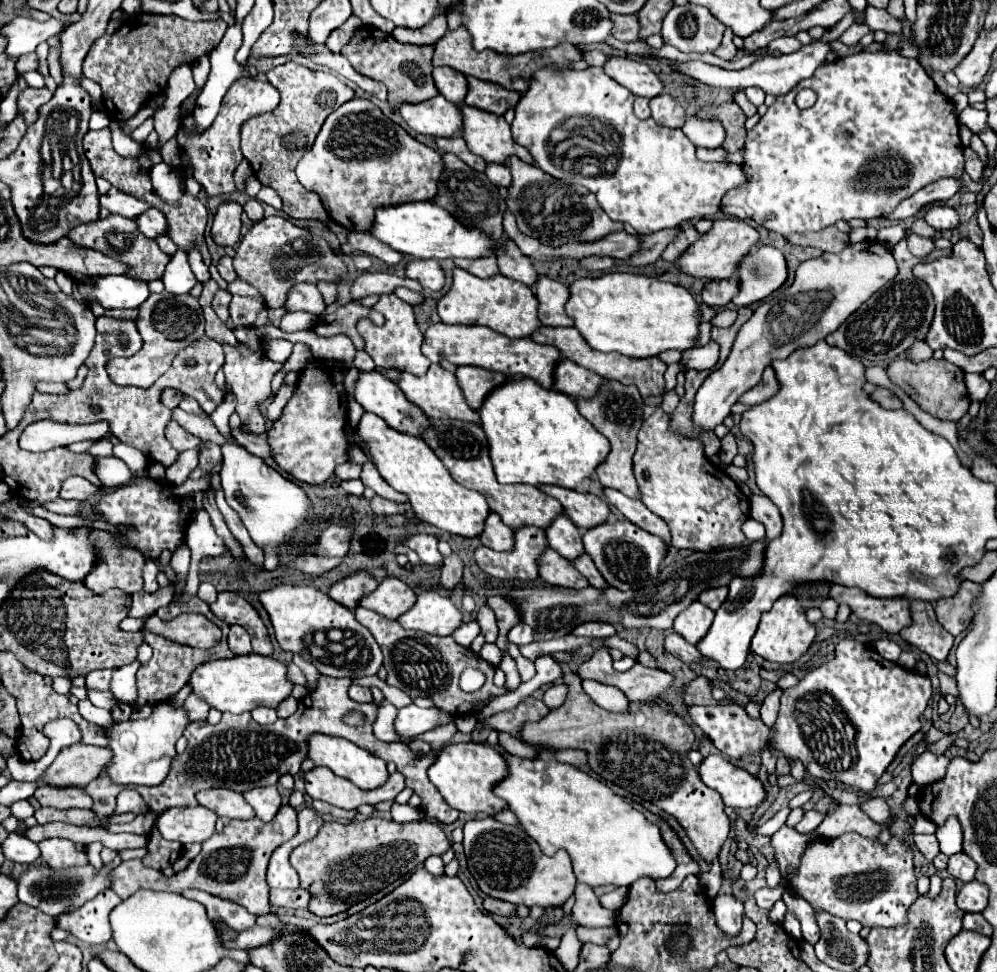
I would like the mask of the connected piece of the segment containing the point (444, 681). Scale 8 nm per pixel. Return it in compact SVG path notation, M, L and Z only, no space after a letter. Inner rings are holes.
M361 606L355 610L355 618L373 634L373 638L381 646L383 666L387 670L385 682L389 686L403 690L411 698L417 698L417 696L431 698L437 708L443 708L443 712L449 712L451 716L465 716L473 712L473 706L477 702L505 694L505 688L497 688L493 684L495 668L487 664L485 660L481 660L477 654L473 654L471 650L459 646L451 636L443 638L443 636L433 636L433 634L425 634L417 630L405 630L399 622L389 620L373 610L365 610ZM467 666L479 668L487 676L485 686L471 694L459 688L459 676Z

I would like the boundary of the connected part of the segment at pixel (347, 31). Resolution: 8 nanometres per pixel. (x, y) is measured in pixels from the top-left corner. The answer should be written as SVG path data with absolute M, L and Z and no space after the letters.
M351 16L341 28L337 28L337 30L331 32L331 36L327 38L327 46L329 46L333 52L339 52L339 50L351 40L353 32L355 32L357 28L361 28L361 26L363 26L363 22L361 22L357 16Z

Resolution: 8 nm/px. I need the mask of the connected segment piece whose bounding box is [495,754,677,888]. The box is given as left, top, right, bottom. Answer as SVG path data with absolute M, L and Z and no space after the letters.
M505 754L505 760L509 764L509 776L495 786L495 794L509 804L509 810L517 814L521 826L539 844L543 854L553 856L557 850L567 850L577 882L585 882L591 888L607 884L627 888L643 876L653 880L671 876L677 862L673 860L657 824L649 822L641 812L631 808L631 804L615 794L605 781L561 762L543 762L541 758L523 760L511 754Z

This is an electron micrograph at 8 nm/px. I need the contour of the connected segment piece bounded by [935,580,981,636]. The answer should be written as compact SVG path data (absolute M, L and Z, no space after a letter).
M967 580L965 584L961 584L957 596L937 600L935 612L937 612L939 624L953 636L967 630L973 622L973 616L975 616L973 602L979 594L981 594L981 584Z

